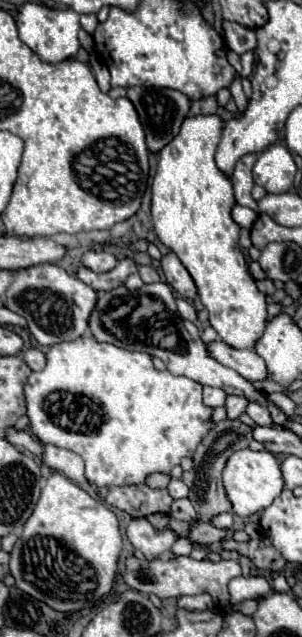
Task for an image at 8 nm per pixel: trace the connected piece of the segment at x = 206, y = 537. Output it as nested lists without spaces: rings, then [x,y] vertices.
[[[198,521],[198,525],[190,531],[190,535],[188,535],[188,539],[192,541],[192,543],[196,543],[196,545],[214,545],[214,543],[218,543],[220,539],[224,539],[228,535],[228,531],[226,529],[216,529],[216,527],[212,527],[212,523],[202,523],[202,521]]]

